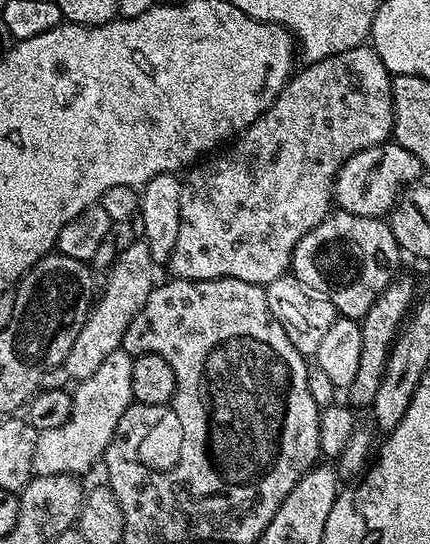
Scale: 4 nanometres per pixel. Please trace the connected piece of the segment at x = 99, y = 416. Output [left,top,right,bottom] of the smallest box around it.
[35,347,133,476]

